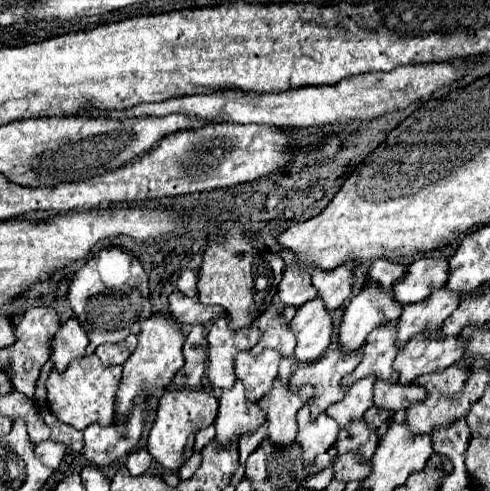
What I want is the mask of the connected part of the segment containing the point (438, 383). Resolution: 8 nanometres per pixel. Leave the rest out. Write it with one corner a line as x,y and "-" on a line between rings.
457,363
443,369
443,371
433,371
417,377
417,383
421,383
425,389
439,387
439,391
447,391
447,395
457,395
467,381
467,369
459,367

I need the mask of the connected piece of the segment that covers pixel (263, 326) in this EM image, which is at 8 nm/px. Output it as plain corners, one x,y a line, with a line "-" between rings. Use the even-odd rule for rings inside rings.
271,303
255,321
255,325
263,331
263,337
259,339
259,343
253,347
255,353
273,347
281,351
281,357
289,357
293,355
295,349
295,335
289,329
289,325
283,323
283,305
281,303

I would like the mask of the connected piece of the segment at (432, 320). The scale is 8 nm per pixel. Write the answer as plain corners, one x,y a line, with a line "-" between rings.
447,287
433,289
425,301
405,305
403,315
397,321
397,339
403,347
413,335
423,333
425,329
439,329
443,321
459,307
461,293
453,293

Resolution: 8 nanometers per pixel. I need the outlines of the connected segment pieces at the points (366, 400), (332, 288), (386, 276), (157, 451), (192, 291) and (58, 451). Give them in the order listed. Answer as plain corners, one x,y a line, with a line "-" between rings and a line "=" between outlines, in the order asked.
367,375
355,381
349,387
345,399
333,403
327,409
327,415
331,415
341,427
345,427
351,419
363,417
363,413
373,405
373,385
375,385
375,375
=
339,265
331,271
313,269
311,275
313,287
319,291
319,297
323,299
325,307
329,307
329,311
341,307
341,303
351,295
353,273
345,265
=
377,259
369,267
369,279
383,287
391,287
399,277
403,277
407,271
407,265
391,265
389,259
=
171,389
165,391
163,397
159,399
157,407
157,417
153,421
149,439
147,439
147,451
153,455
153,459
169,469
169,471
179,471
179,467
189,459
193,453
193,441
195,433
201,427
207,427
215,421
217,417
217,397
201,391
201,389
=
183,269
177,287
179,287
181,293
185,293
189,297
195,297
197,295
197,273
193,269
=
47,439
35,445
35,455
39,455
39,459
43,459
43,463
47,463
51,469
57,469
65,455
65,445
59,441

